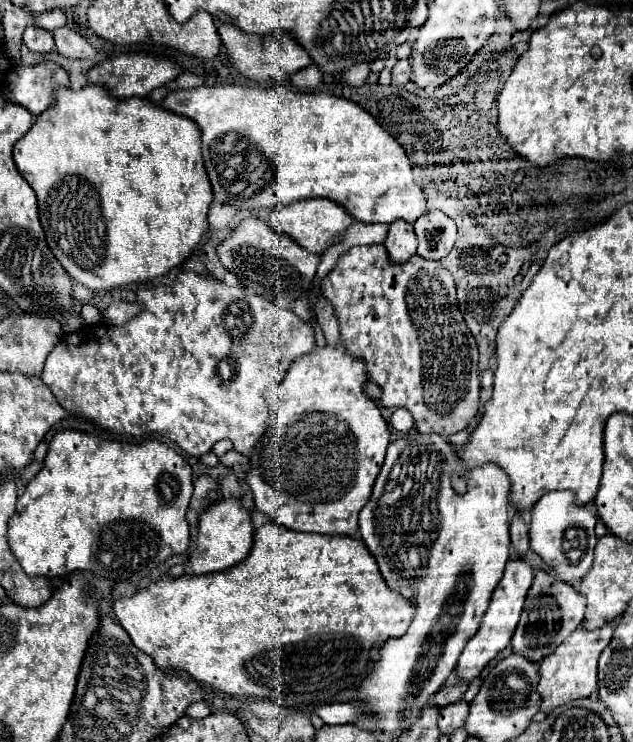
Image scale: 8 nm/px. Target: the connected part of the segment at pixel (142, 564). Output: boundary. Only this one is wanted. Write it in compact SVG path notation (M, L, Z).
M59 431L49 443L49 453L45 457L43 469L25 485L25 493L17 499L17 513L9 519L9 547L13 549L13 555L17 557L19 565L25 569L25 573L37 577L57 577L57 575L67 575L71 571L93 571L99 577L111 577L111 581L129 581L137 585L141 579L149 577L151 569L161 565L165 559L171 555L181 555L189 547L189 525L185 519L189 499L193 493L193 477L191 477L191 467L187 461L175 453L169 445L161 441L147 441L141 445L131 445L131 443L119 443L119 441L109 441L109 439L99 439L89 433L79 433L79 431Z

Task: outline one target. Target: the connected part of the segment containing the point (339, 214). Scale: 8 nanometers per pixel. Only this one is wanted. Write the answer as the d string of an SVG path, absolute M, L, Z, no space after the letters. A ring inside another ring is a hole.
M303 199L303 201L297 201L297 203L273 207L267 213L267 223L273 231L279 231L281 235L293 239L303 249L313 251L313 253L323 253L327 247L331 247L333 243L337 243L343 237L345 229L353 223L353 219L349 219L349 213L341 205L337 205L335 201Z

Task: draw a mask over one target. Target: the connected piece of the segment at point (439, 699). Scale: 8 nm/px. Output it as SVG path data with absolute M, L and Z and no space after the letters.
M455 683L455 687L443 687L439 693L435 693L431 701L437 705L437 709L443 709L445 705L451 705L453 701L461 701L465 691L467 691L467 685Z

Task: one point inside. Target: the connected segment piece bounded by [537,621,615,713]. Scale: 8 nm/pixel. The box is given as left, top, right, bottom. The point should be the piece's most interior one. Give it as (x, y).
(570, 672)

